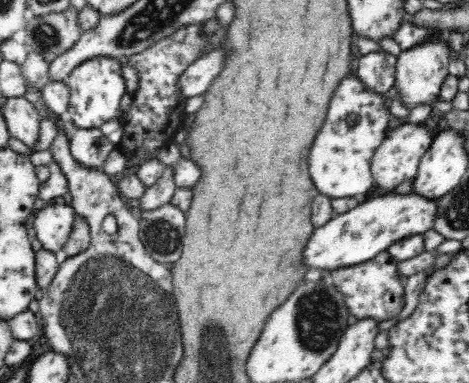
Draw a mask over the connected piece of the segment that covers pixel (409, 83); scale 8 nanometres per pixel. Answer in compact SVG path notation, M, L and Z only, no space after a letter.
M437 41L424 42L424 45L408 49L408 51L402 51L398 55L396 76L394 76L395 81L392 88L396 90L400 102L409 112L417 106L422 106L423 104L424 106L430 106L436 103L435 101L440 95L440 89L444 87L444 81L450 75L450 57L451 51L449 51L449 47Z

